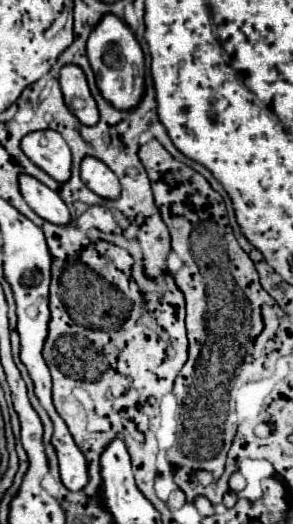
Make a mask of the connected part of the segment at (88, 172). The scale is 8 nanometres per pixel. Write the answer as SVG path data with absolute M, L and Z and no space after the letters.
M84 157L80 165L82 181L88 189L92 189L96 195L104 199L116 199L120 195L120 183L118 177L96 157Z

